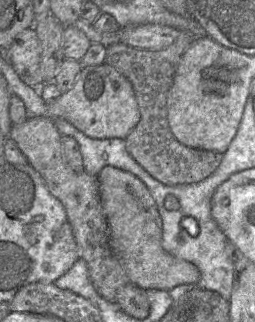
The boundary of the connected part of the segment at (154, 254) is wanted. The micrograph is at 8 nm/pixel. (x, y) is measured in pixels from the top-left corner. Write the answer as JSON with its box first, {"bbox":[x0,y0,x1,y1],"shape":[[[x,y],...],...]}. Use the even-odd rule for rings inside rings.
{"bbox":[96,166,201,291],"shape":[[[106,166],[96,179],[109,227],[111,250],[133,284],[143,289],[170,291],[178,285],[194,284],[200,280],[201,274],[195,265],[163,249],[161,216],[150,191],[138,177]]]}

